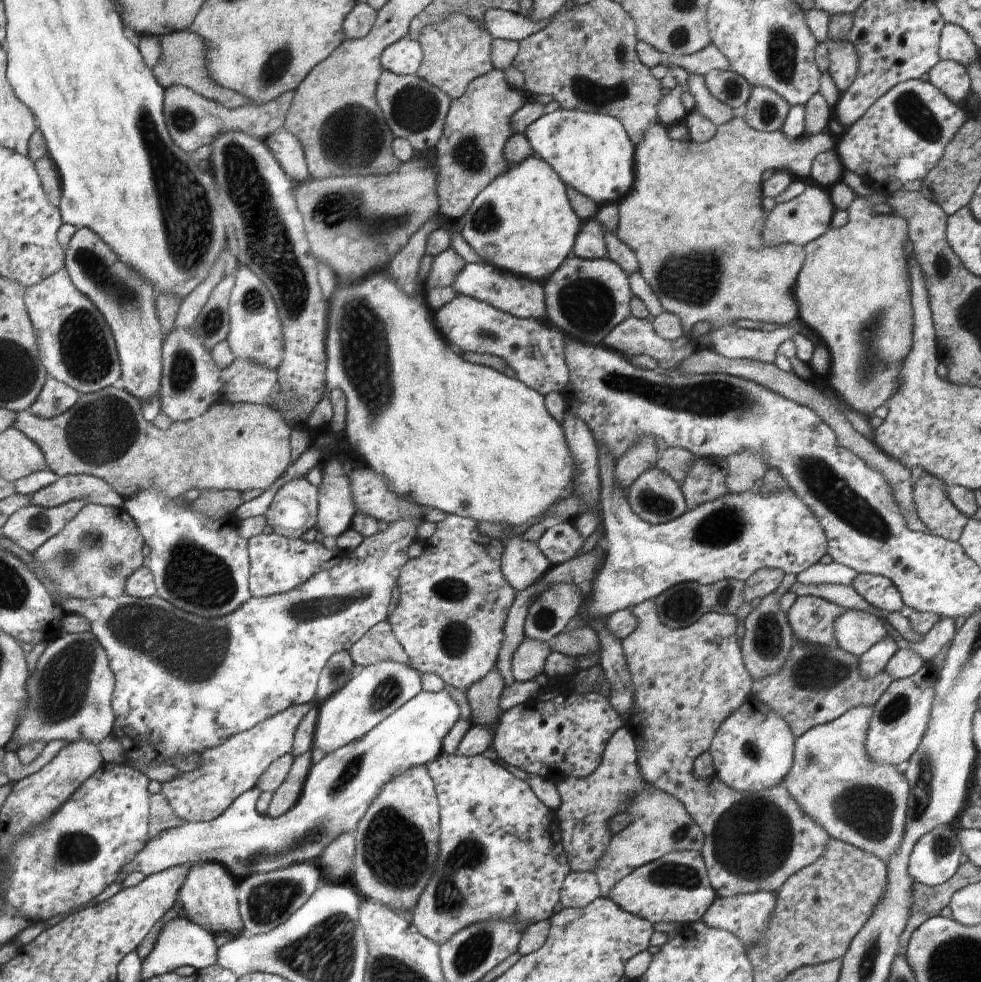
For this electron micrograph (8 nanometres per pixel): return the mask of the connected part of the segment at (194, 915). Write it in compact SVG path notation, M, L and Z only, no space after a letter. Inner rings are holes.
M220 863L192 865L180 890L178 902L190 922L206 928L214 935L230 934L236 937L244 934L244 921L238 916L239 902L236 902L234 878L226 870L222 870Z

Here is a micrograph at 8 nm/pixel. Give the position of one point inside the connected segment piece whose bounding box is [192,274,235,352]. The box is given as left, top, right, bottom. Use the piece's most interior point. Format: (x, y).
(212, 324)

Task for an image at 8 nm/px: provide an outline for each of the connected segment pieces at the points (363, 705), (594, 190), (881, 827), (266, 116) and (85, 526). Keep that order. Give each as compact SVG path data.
M382 661L359 668L352 678L320 704L313 748L331 753L348 743L364 738L377 724L384 722L397 708L420 694L420 674L406 663Z
M560 107L552 113L538 117L523 132L532 147L533 154L545 160L568 185L591 198L597 205L620 203L636 186L634 184L634 146L624 125L604 113L564 110Z
M858 705L834 719L832 723L812 727L796 738L793 768L785 776L783 783L794 800L826 829L832 839L854 845L888 862L902 844L910 787L905 774L898 772L896 765L876 764L869 759L866 738L872 716L873 707Z
M176 83L164 92L164 122L168 124L173 141L186 152L196 151L205 145L211 145L216 138L228 131L240 131L251 137L266 140L273 132L284 128L295 94L295 91L288 91L265 105L246 103L241 107L229 109L226 108L226 105L200 96L193 89Z
M88 503L82 508L80 514L65 524L65 527L48 542L42 544L33 552L37 567L44 571L42 576L52 581L59 589L57 596L61 599L98 599L108 597L120 598L125 592L125 584L130 575L142 566L144 558L144 537L137 527L136 521L122 506L118 508Z

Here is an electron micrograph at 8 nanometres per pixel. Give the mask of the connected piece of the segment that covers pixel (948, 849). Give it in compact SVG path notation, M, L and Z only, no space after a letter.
M942 825L918 839L909 856L912 880L933 887L953 878L963 854L955 832L949 825Z

